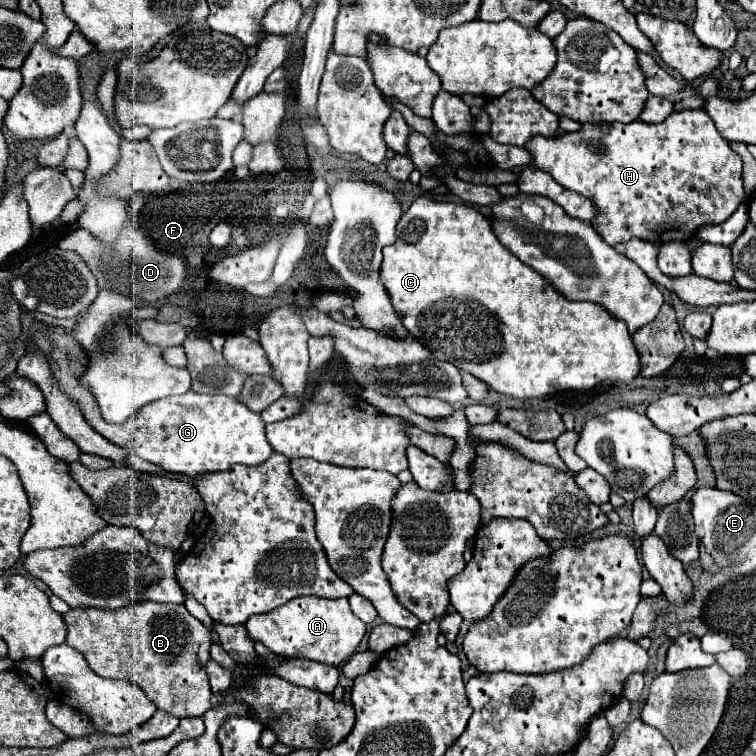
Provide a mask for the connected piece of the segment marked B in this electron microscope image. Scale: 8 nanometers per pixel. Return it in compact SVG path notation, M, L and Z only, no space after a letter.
M138 601L114 613L70 609L64 621L68 625L66 643L84 653L94 673L140 685L158 709L178 719L204 715L212 707L212 689L204 671L204 659L210 659L212 633L184 605Z

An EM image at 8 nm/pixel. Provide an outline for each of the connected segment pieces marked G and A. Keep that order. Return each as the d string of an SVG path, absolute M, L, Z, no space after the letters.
M184 393L144 405L138 417L128 421L132 451L164 471L196 475L206 471L226 471L230 465L260 465L272 455L266 439L266 423L236 397Z
M316 595L294 597L272 613L254 615L246 621L246 629L252 643L262 643L276 655L312 659L332 667L350 659L366 633L366 625L350 611L346 597L322 599Z

